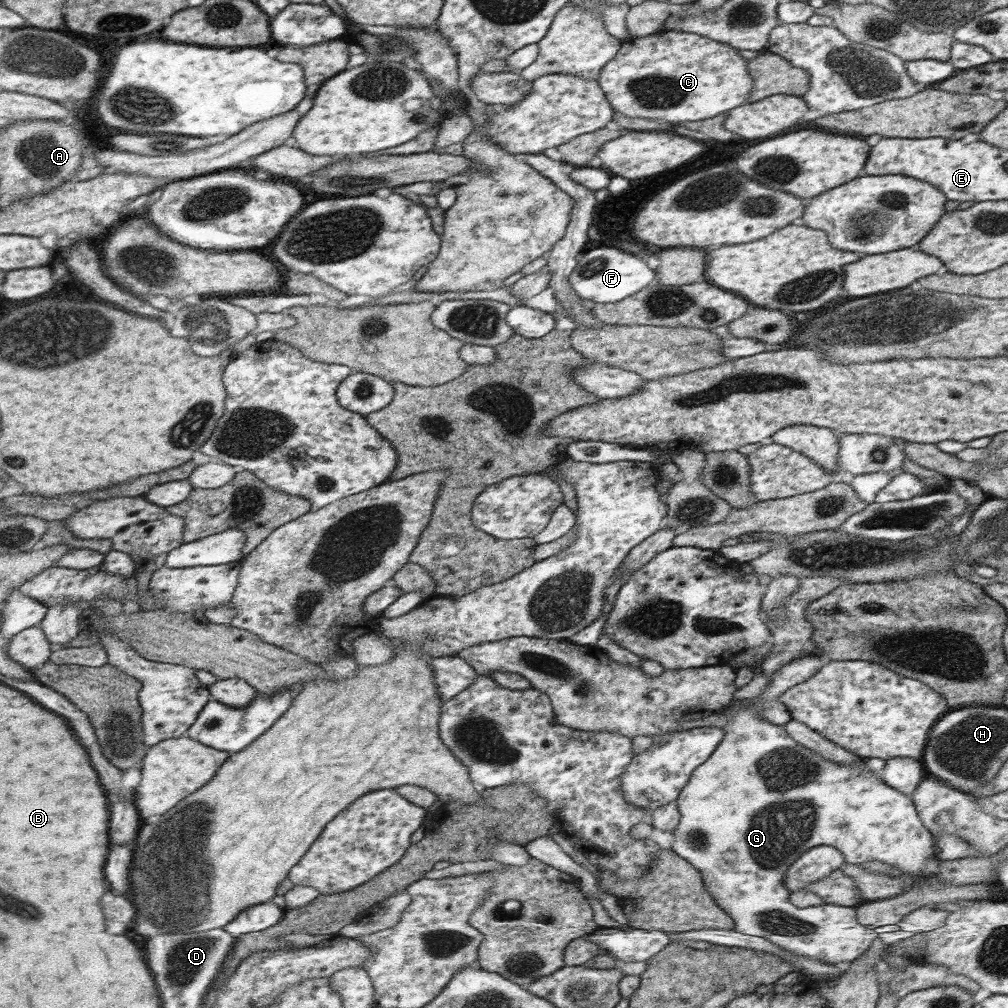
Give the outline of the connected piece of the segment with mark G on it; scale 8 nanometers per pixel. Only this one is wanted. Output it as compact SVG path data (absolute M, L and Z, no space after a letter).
M750 703L738 705L730 704L726 711L721 712L728 717L728 725L722 726L726 728L726 744L722 744L722 748L718 748L718 752L714 752L714 760L710 760L710 764L702 764L702 768L698 768L698 772L694 772L694 780L690 781L690 788L686 788L686 792L681 792L676 800L678 810L680 812L680 821L678 827L674 829L674 842L672 842L672 850L678 856L685 858L690 864L694 865L701 872L704 878L706 888L713 894L717 900L717 904L721 906L735 922L734 930L742 932L748 936L760 936L770 940L772 944L780 946L782 950L788 950L792 954L806 956L812 959L818 959L824 963L831 965L847 966L856 960L860 955L864 954L870 944L874 942L878 934L872 927L862 926L857 920L855 907L838 906L835 904L821 904L818 906L809 906L806 908L798 908L790 903L789 897L791 890L785 885L785 876L788 870L805 854L810 848L820 845L830 845L840 849L845 855L845 860L849 864L862 864L870 861L886 862L894 867L898 867L905 873L912 875L930 875L938 868L938 859L935 857L937 848L934 844L933 833L926 828L925 823L921 820L917 812L916 805L912 802L911 796L895 789L892 785L886 784L882 780L880 773L871 771L865 761L856 769L855 767L842 767L826 761L824 757L820 757L817 753L811 752L805 745L798 744L784 728L784 725L776 725L765 721L760 717L756 709L750 707Z

